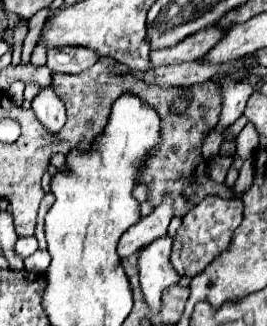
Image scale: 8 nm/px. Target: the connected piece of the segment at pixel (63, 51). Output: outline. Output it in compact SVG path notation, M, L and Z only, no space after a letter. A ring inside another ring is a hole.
M59 48L47 52L47 68L59 74L79 74L97 62L97 54L87 48Z

